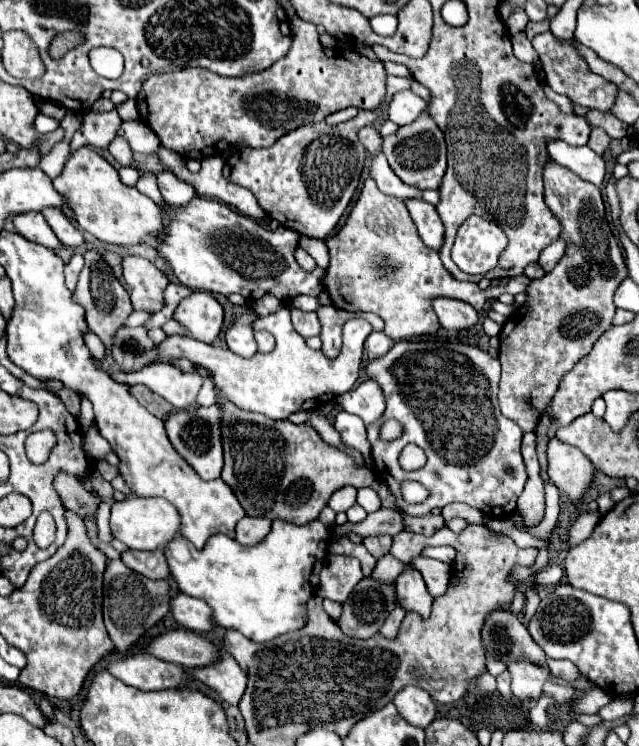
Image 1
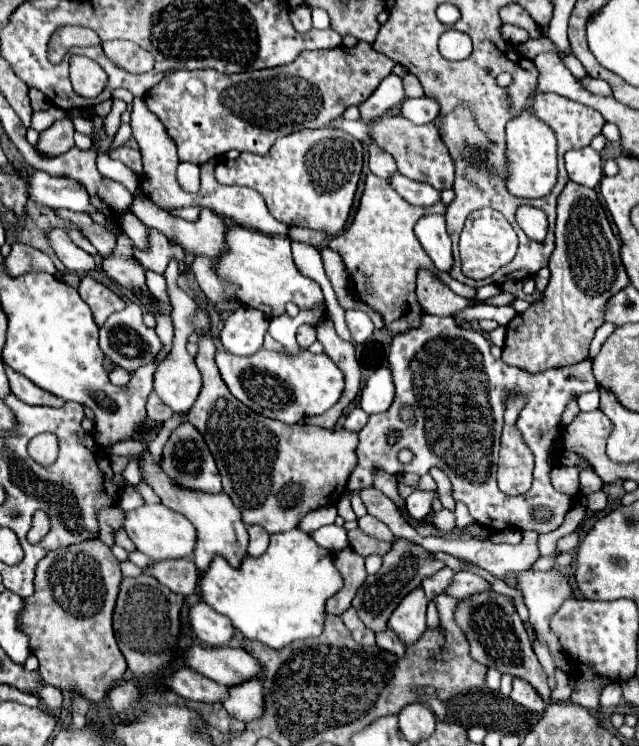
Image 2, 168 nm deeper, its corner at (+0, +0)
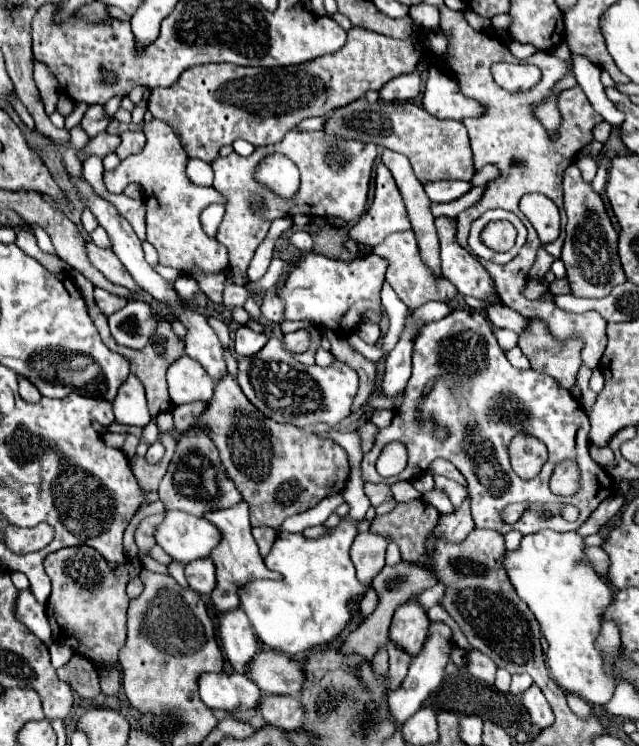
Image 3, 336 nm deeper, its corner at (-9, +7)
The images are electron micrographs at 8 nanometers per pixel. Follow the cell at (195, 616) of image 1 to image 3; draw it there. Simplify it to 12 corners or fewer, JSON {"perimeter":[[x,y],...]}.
{"perimeter":[[242,609],[220,617],[220,641],[234,671],[260,651]]}

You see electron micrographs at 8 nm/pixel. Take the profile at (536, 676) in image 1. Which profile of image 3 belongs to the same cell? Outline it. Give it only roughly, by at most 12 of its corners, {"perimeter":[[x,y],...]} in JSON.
{"perimeter":[[532,685],[522,703],[538,729],[554,723],[554,713],[544,693]]}

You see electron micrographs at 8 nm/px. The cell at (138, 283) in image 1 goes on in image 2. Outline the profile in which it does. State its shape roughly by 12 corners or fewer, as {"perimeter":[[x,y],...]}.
{"perimeter":[[59,210],[107,258],[117,246],[117,236],[93,224],[83,212]]}

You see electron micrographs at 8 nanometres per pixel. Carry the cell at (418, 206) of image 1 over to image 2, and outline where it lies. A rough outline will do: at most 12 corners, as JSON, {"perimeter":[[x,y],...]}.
{"perimeter":[[441,214],[421,216],[415,236],[433,264],[449,272],[451,240]]}

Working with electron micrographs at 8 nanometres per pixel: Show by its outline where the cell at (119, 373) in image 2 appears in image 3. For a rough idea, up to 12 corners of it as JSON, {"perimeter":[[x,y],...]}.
{"perimeter":[[130,375],[118,389],[116,421],[146,427],[150,413],[142,383]]}

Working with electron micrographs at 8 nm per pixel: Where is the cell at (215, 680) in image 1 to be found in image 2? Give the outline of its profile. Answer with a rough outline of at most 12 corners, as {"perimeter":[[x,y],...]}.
{"perimeter":[[259,680],[229,688],[223,708],[243,720],[263,714]]}

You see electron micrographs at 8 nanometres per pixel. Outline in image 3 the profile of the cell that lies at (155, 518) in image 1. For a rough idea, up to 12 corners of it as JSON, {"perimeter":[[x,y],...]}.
{"perimeter":[[168,511],[156,543],[176,561],[210,557],[222,533],[208,519]]}

